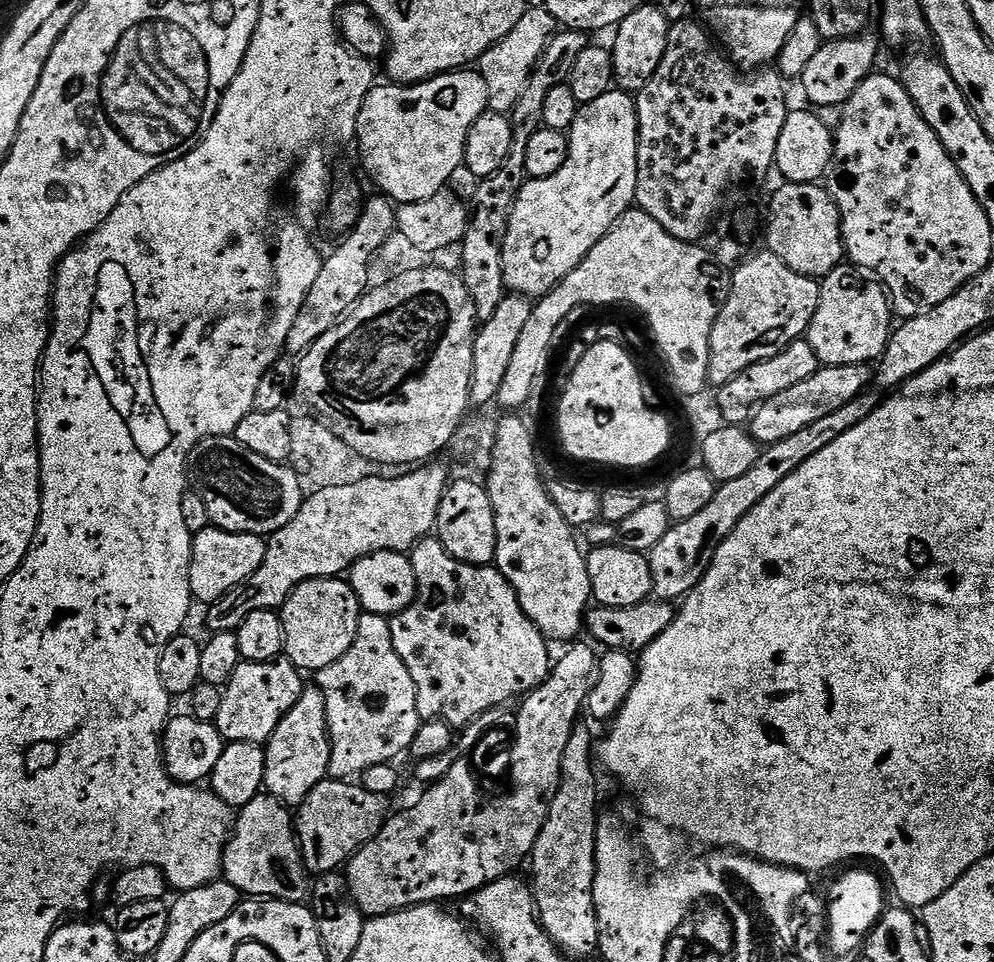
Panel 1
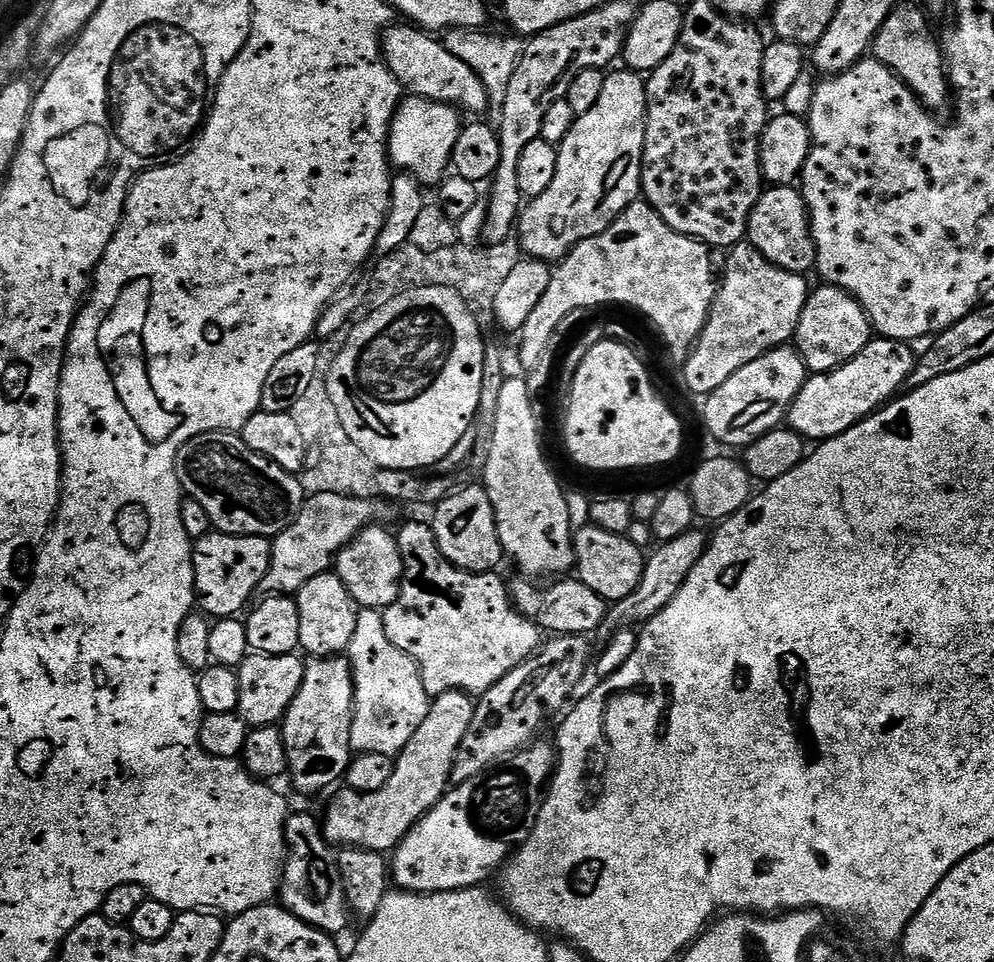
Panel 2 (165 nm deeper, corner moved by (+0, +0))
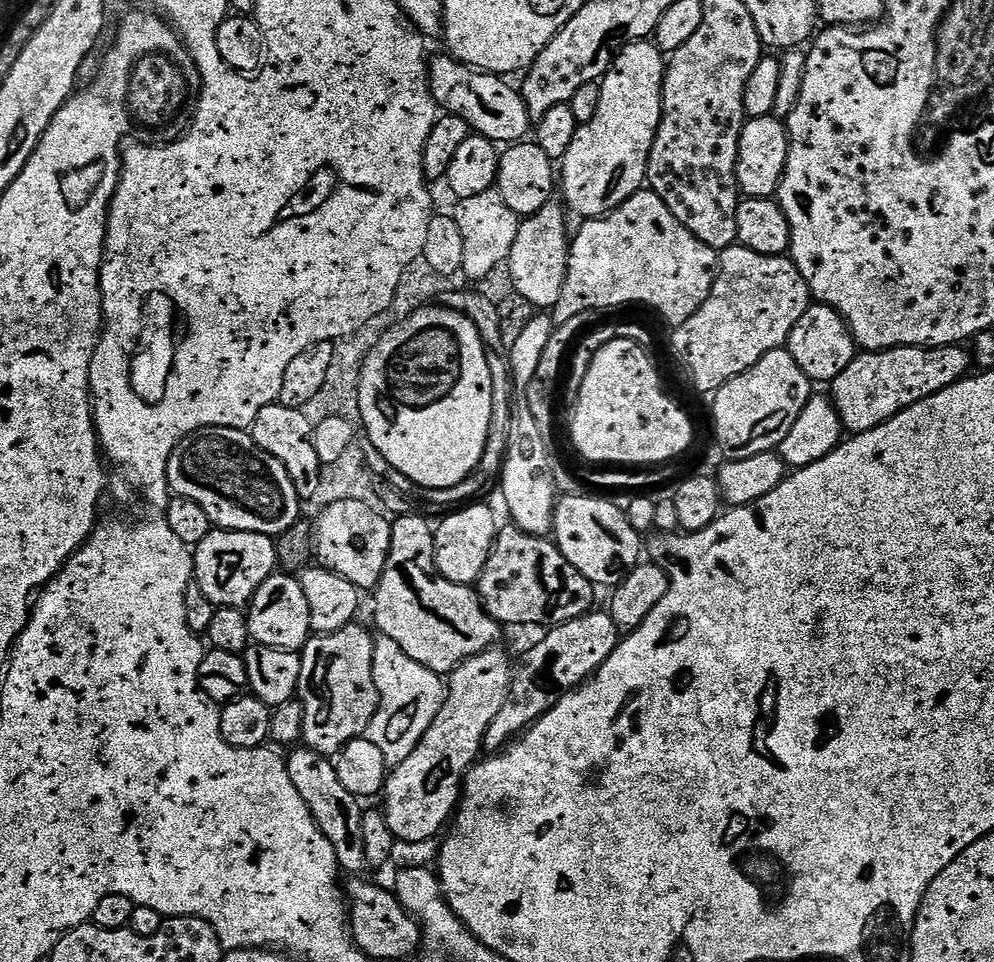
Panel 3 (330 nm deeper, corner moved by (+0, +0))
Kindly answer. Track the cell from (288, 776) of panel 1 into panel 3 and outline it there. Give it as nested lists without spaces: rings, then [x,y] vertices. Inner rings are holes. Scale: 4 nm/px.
[[[353,622],[337,632],[313,635],[300,652],[302,670],[296,690],[304,715],[302,740],[323,756],[335,757],[352,740],[361,739],[376,713],[373,639],[373,633]]]

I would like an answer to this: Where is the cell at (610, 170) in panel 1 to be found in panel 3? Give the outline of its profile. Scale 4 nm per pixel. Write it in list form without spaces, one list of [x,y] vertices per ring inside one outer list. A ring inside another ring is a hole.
[[[637,42],[635,44],[627,44],[620,50],[620,53],[616,55],[616,60],[612,64],[612,69],[604,76],[604,79],[599,81],[600,85],[600,97],[598,98],[598,114],[594,114],[594,118],[590,118],[590,122],[579,125],[574,134],[574,142],[570,142],[570,150],[566,150],[562,161],[562,188],[564,184],[564,197],[562,197],[563,203],[567,205],[569,209],[572,208],[580,215],[580,218],[599,218],[601,216],[608,215],[609,212],[613,212],[618,205],[627,200],[635,194],[635,192],[641,191],[645,187],[646,177],[648,175],[648,159],[650,158],[650,150],[652,149],[652,143],[656,137],[656,131],[660,125],[660,115],[662,114],[662,90],[664,89],[664,69],[666,67],[665,53],[661,52],[652,42]]]

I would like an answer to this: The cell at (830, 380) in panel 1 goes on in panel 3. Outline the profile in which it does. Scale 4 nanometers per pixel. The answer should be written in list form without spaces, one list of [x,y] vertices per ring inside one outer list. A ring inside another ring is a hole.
[[[949,346],[946,348],[882,348],[879,350],[864,350],[861,351],[850,362],[850,366],[846,366],[846,370],[842,370],[842,374],[838,374],[838,378],[834,378],[830,381],[830,399],[832,405],[835,406],[837,414],[840,415],[840,423],[843,431],[848,434],[855,434],[857,432],[865,432],[866,430],[874,430],[878,425],[884,424],[890,418],[894,418],[902,410],[906,410],[910,406],[917,404],[922,398],[930,398],[930,394],[938,394],[946,386],[951,384],[957,384],[960,380],[965,379],[969,375],[970,369],[968,369],[968,360],[970,364],[970,356],[963,352],[963,347]]]

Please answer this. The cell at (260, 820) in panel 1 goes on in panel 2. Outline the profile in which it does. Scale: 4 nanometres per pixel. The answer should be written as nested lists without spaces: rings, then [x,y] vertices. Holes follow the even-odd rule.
[[[300,812],[289,815],[284,823],[286,855],[278,889],[278,900],[302,922],[329,934],[348,928],[350,909],[344,897],[344,880],[336,865],[337,853],[324,837],[319,819]]]

